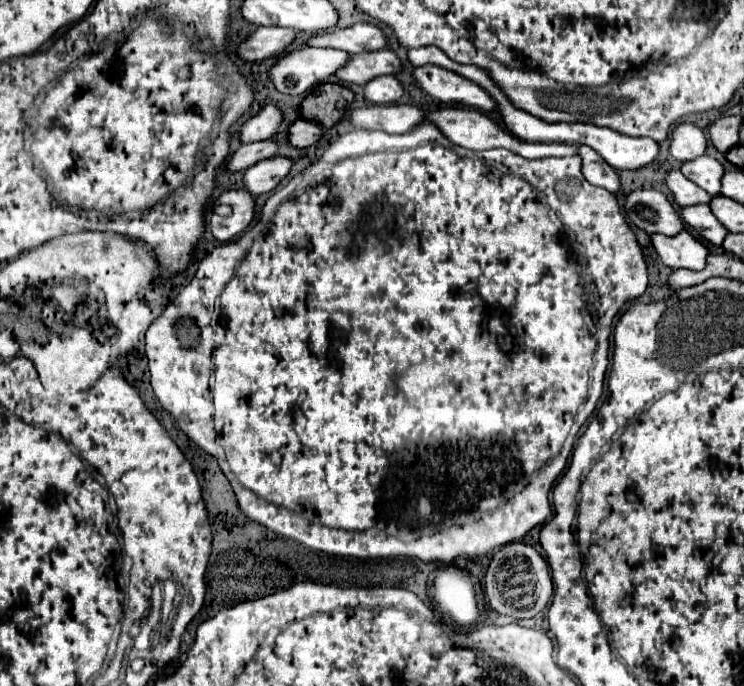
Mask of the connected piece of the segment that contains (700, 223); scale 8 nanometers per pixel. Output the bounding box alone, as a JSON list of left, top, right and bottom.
[680,204,728,246]

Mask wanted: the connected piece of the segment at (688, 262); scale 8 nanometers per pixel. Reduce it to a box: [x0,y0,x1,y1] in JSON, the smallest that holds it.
[650,230,708,270]

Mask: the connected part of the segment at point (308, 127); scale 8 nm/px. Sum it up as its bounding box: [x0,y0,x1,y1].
[288,120,324,148]

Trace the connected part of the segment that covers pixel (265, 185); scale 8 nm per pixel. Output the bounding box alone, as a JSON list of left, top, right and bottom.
[242,156,292,196]

